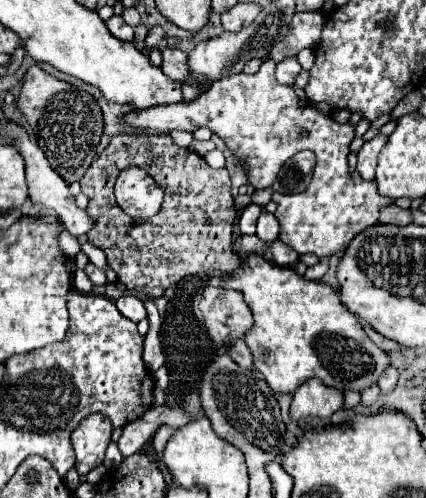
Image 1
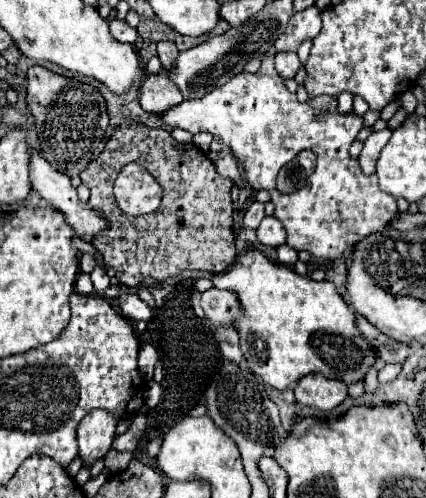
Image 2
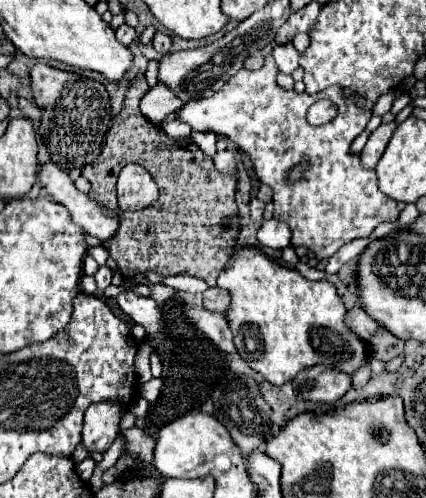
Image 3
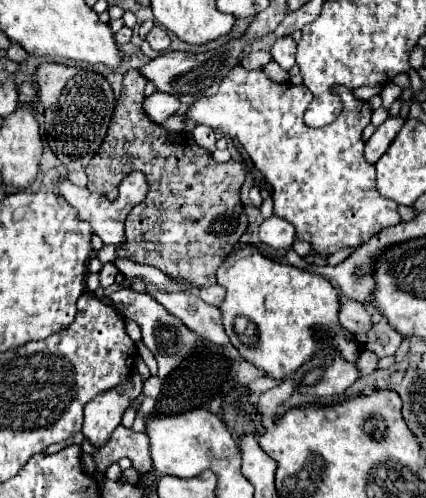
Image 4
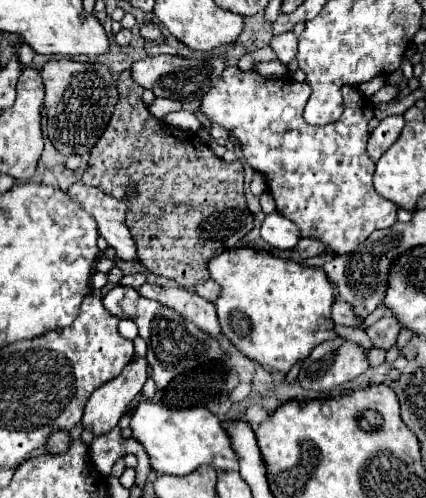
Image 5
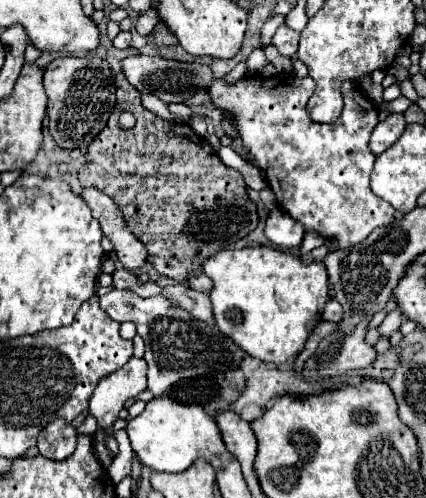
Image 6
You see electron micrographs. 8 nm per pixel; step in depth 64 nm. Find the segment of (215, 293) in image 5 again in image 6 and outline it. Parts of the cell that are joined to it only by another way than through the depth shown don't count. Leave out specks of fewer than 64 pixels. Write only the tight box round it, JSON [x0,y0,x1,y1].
[188,274,212,294]

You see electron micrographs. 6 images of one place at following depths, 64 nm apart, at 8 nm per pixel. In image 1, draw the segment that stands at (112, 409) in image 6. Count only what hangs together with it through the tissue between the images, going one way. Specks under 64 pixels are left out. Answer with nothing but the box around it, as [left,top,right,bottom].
[72,414,112,476]

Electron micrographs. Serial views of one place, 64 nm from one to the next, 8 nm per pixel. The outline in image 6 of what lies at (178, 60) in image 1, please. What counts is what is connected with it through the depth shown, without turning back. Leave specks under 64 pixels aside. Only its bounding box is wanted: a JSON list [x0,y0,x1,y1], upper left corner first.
[136,10,158,36]

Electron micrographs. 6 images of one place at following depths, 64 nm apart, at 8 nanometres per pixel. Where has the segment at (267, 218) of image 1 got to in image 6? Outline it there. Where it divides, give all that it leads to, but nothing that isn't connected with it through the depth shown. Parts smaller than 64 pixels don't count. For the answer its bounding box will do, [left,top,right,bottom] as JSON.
[264,206,304,248]

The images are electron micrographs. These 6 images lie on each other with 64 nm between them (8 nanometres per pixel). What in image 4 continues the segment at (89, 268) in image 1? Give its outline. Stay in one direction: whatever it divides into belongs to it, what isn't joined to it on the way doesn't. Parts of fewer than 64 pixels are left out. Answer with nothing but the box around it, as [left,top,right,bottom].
[98,264,116,288]

